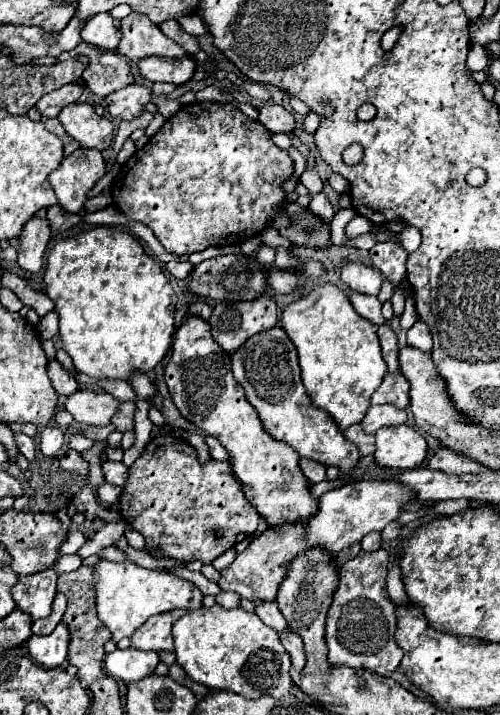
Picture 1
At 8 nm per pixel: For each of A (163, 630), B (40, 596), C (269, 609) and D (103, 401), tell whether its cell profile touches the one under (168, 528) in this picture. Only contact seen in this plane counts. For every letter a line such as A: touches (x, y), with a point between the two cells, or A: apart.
A: apart
B: apart
C: apart
D: apart

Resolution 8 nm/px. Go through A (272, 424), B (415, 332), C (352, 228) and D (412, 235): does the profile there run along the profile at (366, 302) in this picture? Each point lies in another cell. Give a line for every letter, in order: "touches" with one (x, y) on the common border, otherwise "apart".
A: apart
B: apart
C: apart
D: apart

